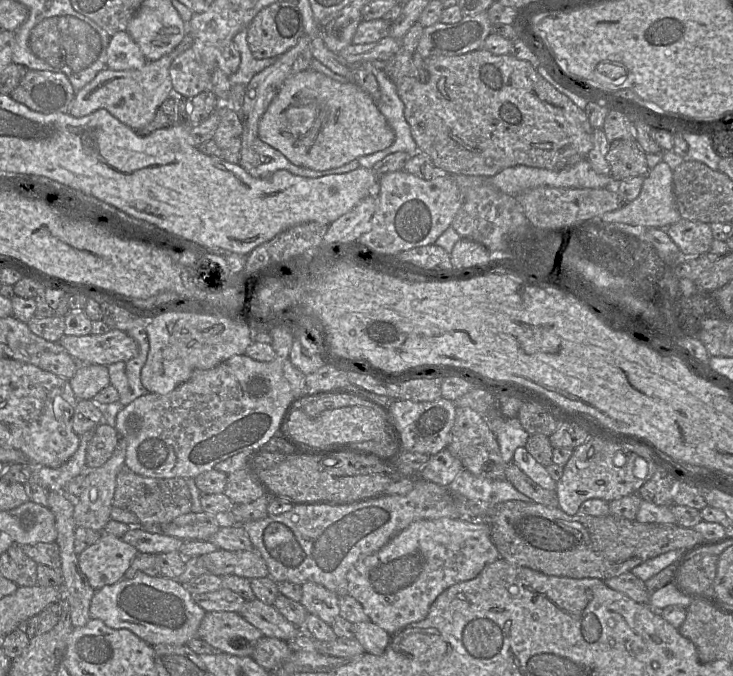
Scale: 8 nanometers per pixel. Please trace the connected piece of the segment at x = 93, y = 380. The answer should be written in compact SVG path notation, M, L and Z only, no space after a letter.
M80 364L69 382L77 400L92 400L110 384L108 368L103 365Z

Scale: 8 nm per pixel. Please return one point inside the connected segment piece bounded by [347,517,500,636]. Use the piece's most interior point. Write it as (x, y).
(396, 585)

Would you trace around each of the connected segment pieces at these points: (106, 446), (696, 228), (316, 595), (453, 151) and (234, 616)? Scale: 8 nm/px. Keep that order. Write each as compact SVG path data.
M104 422L97 425L86 449L86 470L101 467L112 456L120 436L115 429Z
M681 218L666 228L683 257L699 256L709 252L714 240L710 223Z
M315 582L303 583L301 590L302 598L300 603L302 603L307 612L318 616L331 625L340 613L338 596Z
M480 48L457 56L432 56L424 59L424 69L418 77L401 78L395 82L395 85L404 104L404 116L410 126L411 135L418 146L418 151L430 157L439 174L493 177L500 171L517 165L561 170L586 159L593 147L593 127L585 110L579 108L568 96L558 91L543 78L529 61L520 60L512 54L496 55Z
M229 611L206 612L197 633L198 637L217 650L242 657L251 656L257 642L263 637L263 633L244 619L240 613Z

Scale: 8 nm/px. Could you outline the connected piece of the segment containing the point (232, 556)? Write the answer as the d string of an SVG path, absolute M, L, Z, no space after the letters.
M254 548L250 551L228 551L218 549L200 555L210 574L217 576L236 575L248 579L269 576L267 564Z

